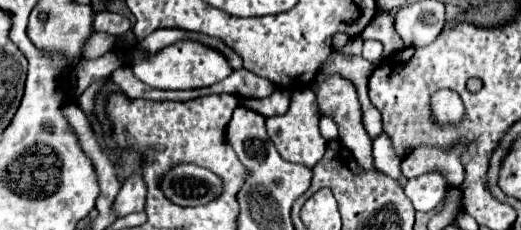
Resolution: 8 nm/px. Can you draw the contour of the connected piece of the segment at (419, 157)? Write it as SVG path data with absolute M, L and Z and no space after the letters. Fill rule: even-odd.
M460 142L452 148L418 148L406 160L402 160L402 172L407 179L422 174L439 171L453 187L461 185L461 157L465 143Z

